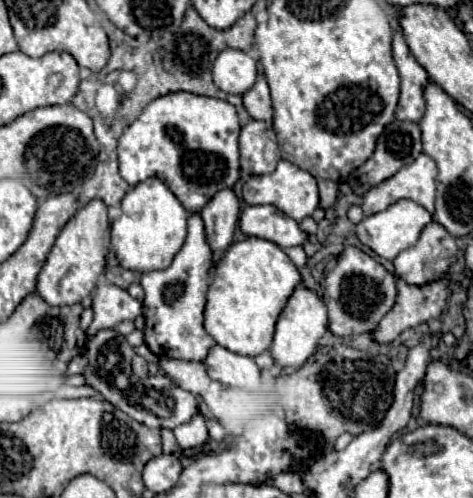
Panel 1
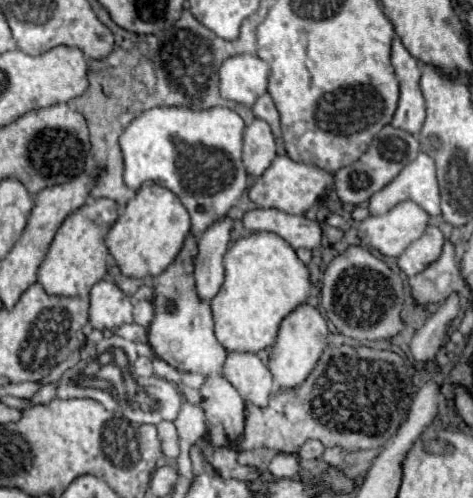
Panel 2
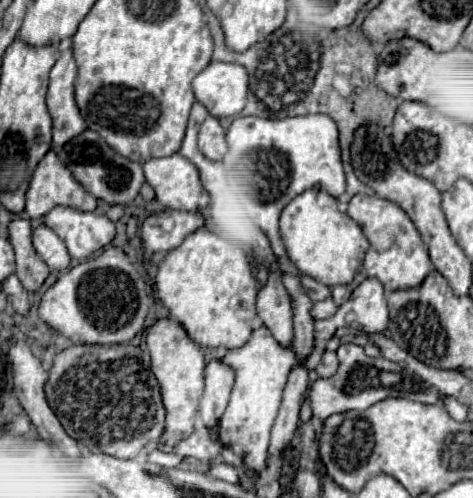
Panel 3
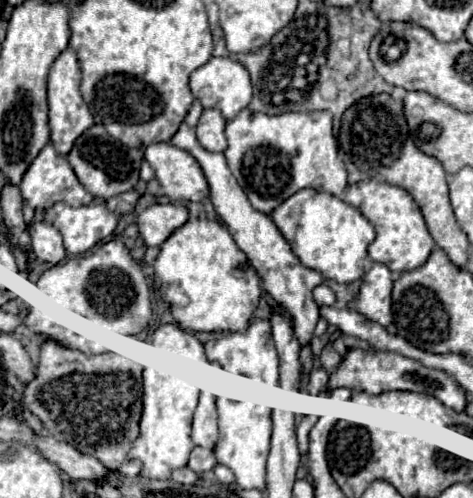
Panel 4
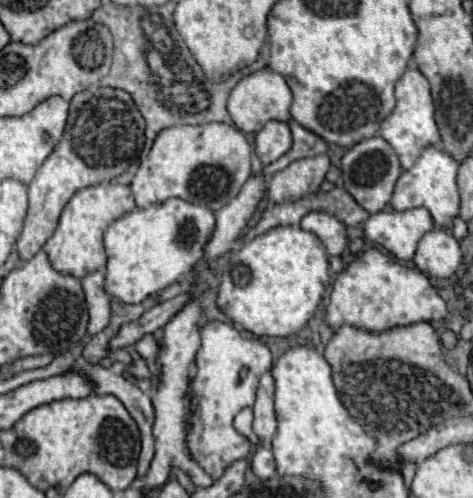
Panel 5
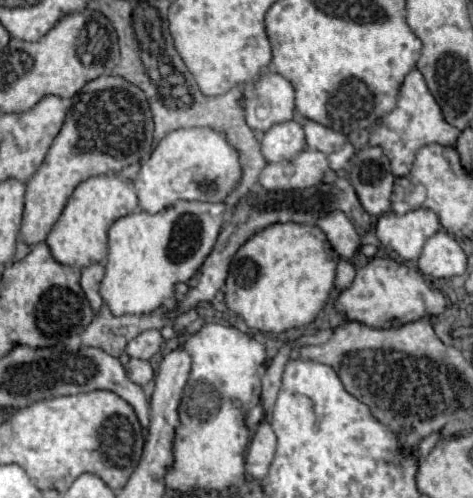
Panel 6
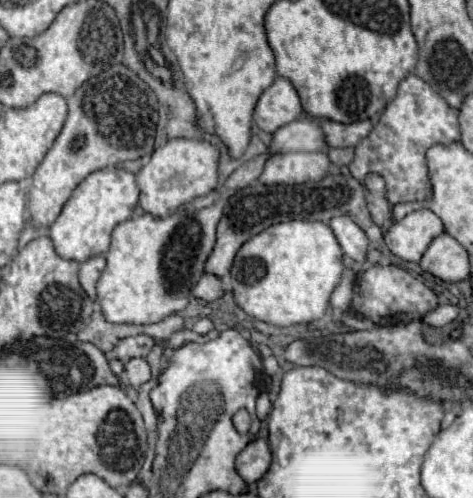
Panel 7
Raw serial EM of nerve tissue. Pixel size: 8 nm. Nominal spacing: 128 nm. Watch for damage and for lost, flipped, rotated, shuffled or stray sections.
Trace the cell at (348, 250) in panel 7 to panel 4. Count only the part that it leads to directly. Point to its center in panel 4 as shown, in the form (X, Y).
(154, 225)

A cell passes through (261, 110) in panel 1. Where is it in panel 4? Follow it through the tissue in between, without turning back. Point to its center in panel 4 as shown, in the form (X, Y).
(291, 285)

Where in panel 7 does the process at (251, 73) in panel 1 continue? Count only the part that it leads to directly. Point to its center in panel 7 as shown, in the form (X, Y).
(280, 105)

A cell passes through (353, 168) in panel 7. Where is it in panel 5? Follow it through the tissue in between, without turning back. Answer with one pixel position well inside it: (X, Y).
(412, 127)

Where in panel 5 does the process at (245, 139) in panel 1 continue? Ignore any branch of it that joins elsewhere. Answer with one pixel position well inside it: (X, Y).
(275, 140)

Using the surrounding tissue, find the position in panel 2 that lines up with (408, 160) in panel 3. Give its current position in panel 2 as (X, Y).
(64, 160)

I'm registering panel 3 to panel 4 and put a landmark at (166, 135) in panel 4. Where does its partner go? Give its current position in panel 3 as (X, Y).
(162, 145)

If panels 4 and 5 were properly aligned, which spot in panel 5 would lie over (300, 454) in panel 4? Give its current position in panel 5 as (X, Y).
(169, 447)

